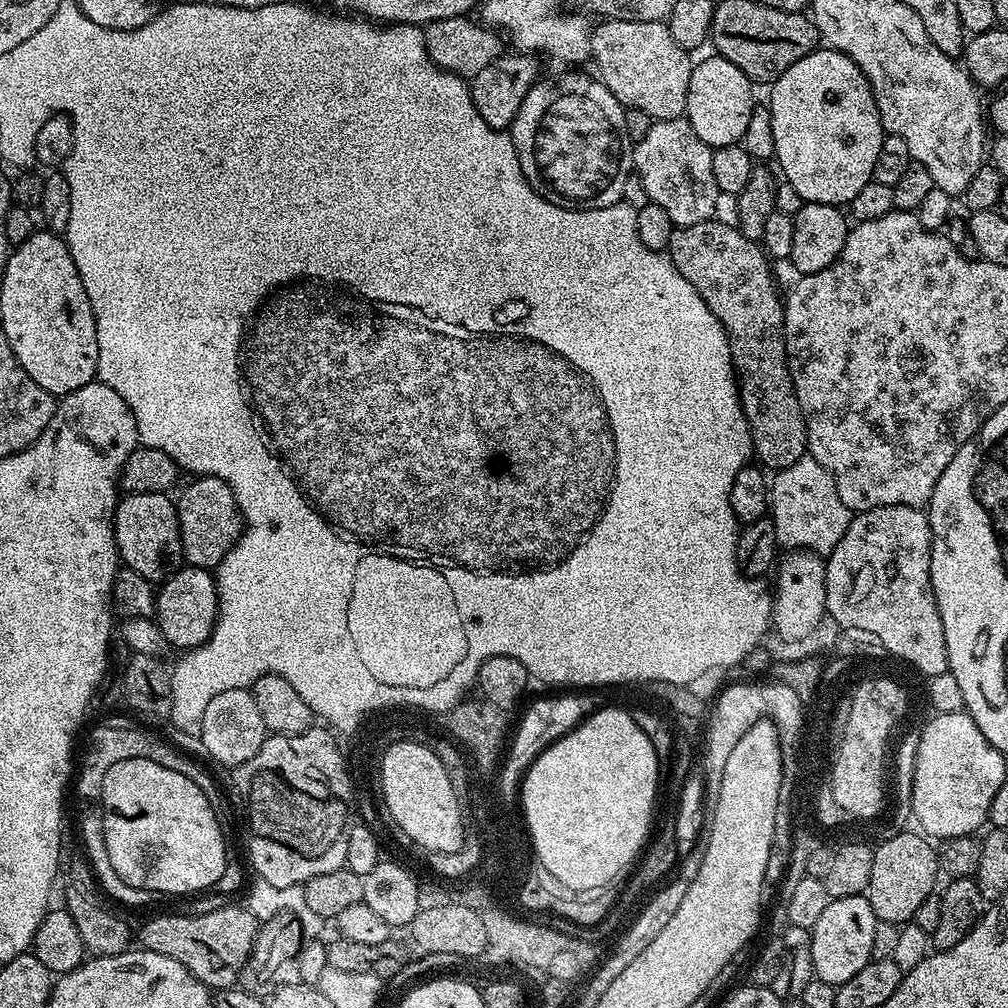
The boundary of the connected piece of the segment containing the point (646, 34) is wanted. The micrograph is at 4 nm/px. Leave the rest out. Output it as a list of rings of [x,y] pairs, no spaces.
[[[608,18],[597,23],[592,29],[591,63],[596,63],[598,78],[618,98],[625,108],[646,110],[653,121],[678,120],[685,115],[690,90],[690,74],[694,67],[689,49],[678,46],[674,42],[674,34],[670,34],[667,23],[658,20],[621,20]]]

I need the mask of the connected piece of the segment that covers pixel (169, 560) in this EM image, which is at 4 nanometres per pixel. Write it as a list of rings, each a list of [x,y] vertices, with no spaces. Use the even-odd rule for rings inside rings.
[[[130,492],[119,497],[112,523],[116,550],[123,567],[138,570],[142,578],[163,582],[182,566],[182,538],[176,500],[166,492]]]

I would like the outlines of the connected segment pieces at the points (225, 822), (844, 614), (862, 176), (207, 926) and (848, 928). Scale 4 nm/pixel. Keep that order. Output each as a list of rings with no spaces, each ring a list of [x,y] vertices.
[[[100,724],[88,736],[88,749],[84,752],[84,761],[79,761],[78,771],[74,776],[74,792],[84,800],[100,800],[100,791],[102,790],[102,778],[106,778],[109,772],[118,762],[126,762],[130,758],[141,756],[150,762],[158,762],[158,766],[166,766],[166,770],[178,770],[178,774],[186,774],[202,794],[206,794],[206,802],[216,812],[216,817],[221,828],[231,829],[232,816],[234,812],[231,807],[224,805],[224,800],[220,797],[220,788],[216,785],[216,780],[200,764],[195,764],[188,756],[183,756],[176,748],[171,748],[160,736],[155,736],[152,732],[140,733],[136,728],[111,728],[108,724]]]
[[[905,504],[898,506],[880,506],[874,510],[866,510],[865,512],[855,513],[850,522],[850,526],[846,530],[846,534],[842,534],[842,542],[838,542],[838,546],[834,546],[832,552],[827,553],[825,568],[825,606],[827,615],[834,618],[834,622],[841,624],[843,620],[874,620],[874,634],[900,634],[904,630],[898,630],[898,626],[894,628],[894,622],[902,620],[900,616],[910,614],[908,610],[914,608],[934,608],[936,607],[936,596],[934,593],[926,594],[926,582],[932,582],[930,574],[930,558],[932,557],[932,527],[928,521],[928,514],[924,508],[911,508]]]
[[[817,47],[816,51],[798,58],[794,66],[786,70],[770,85],[772,97],[766,100],[766,106],[772,115],[774,126],[774,157],[784,171],[783,179],[809,204],[851,205],[854,194],[862,190],[877,175],[876,163],[880,160],[880,151],[884,148],[886,133],[876,99],[872,93],[866,74],[849,56],[836,48]]]
[[[246,906],[216,908],[213,912],[200,912],[197,916],[156,916],[138,930],[139,947],[146,952],[161,952],[174,962],[182,962],[194,978],[207,984],[209,989],[223,990],[233,987],[255,945],[258,921]]]
[[[867,895],[847,896],[837,900],[829,899],[826,910],[818,917],[818,922],[810,930],[812,937],[812,971],[815,979],[839,986],[842,982],[850,982],[862,966],[873,960],[871,946],[874,943],[874,928],[877,922],[874,910],[870,906]]]

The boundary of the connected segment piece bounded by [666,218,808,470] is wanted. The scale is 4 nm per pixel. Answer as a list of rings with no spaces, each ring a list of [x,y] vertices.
[[[703,220],[694,226],[673,227],[666,254],[674,262],[678,274],[698,290],[702,302],[722,322],[730,342],[732,369],[736,372],[736,383],[740,389],[740,405],[746,414],[748,429],[752,435],[752,450],[755,459],[765,469],[779,470],[794,466],[808,450],[806,422],[798,394],[794,390],[792,375],[788,369],[788,355],[784,341],[784,300],[776,293],[776,280],[772,277],[769,257],[757,241],[746,238],[734,224],[723,224],[717,220]]]

